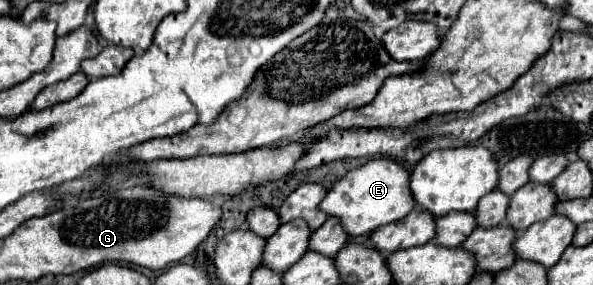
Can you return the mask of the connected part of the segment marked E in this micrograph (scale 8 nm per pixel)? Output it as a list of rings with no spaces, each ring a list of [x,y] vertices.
[[[370,159],[362,167],[356,167],[346,173],[334,187],[330,187],[320,203],[320,209],[332,217],[340,217],[342,227],[350,237],[366,235],[382,225],[404,219],[412,211],[414,203],[412,193],[408,191],[408,175],[410,171],[394,159]]]

